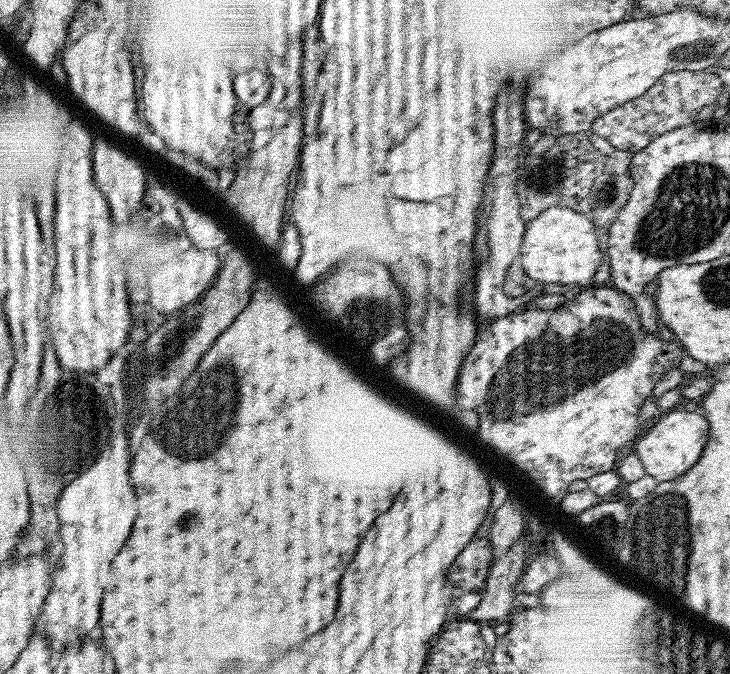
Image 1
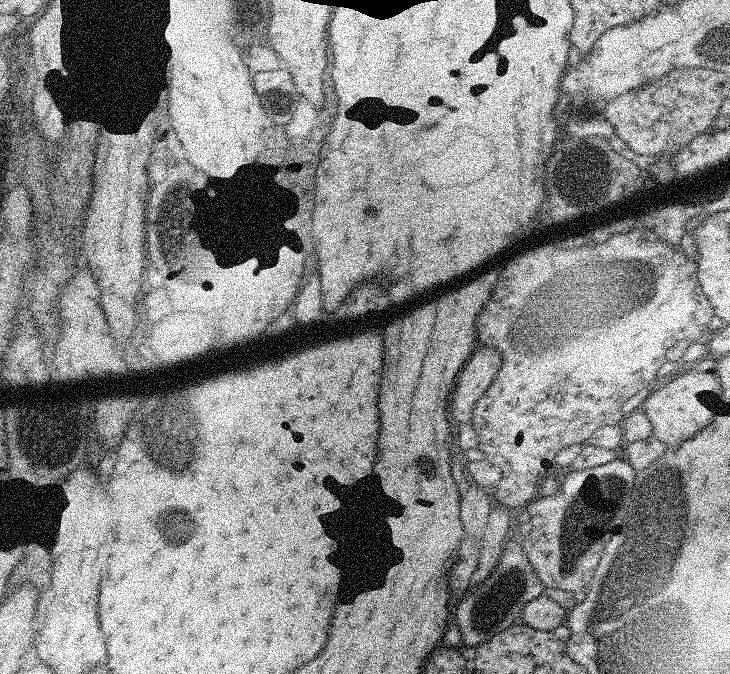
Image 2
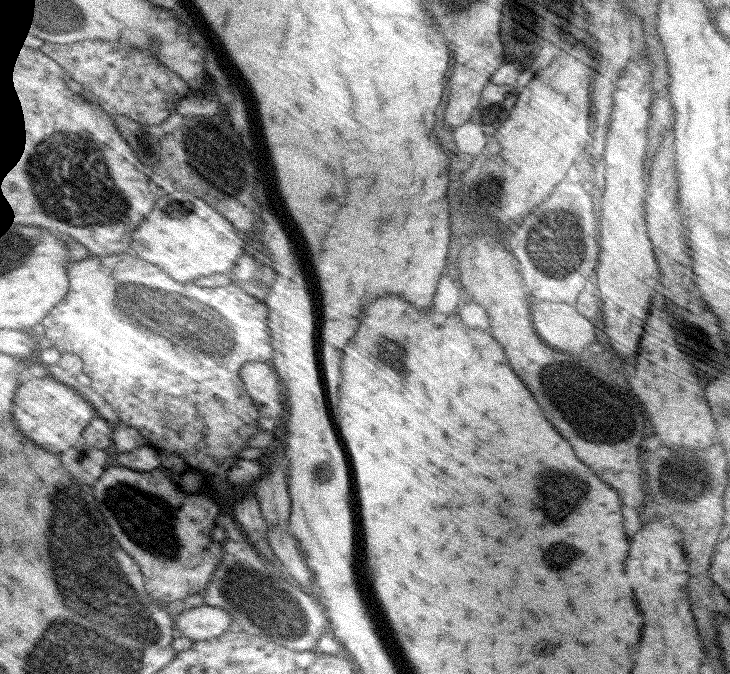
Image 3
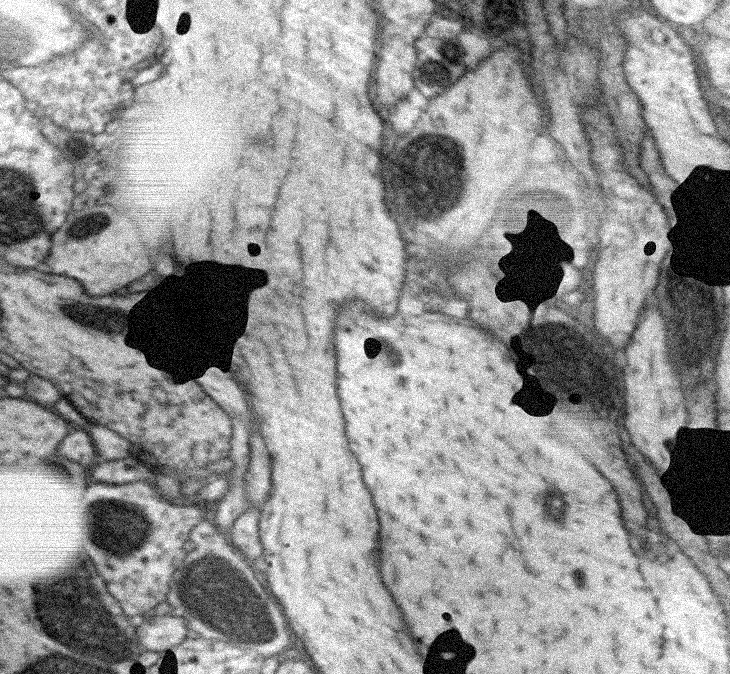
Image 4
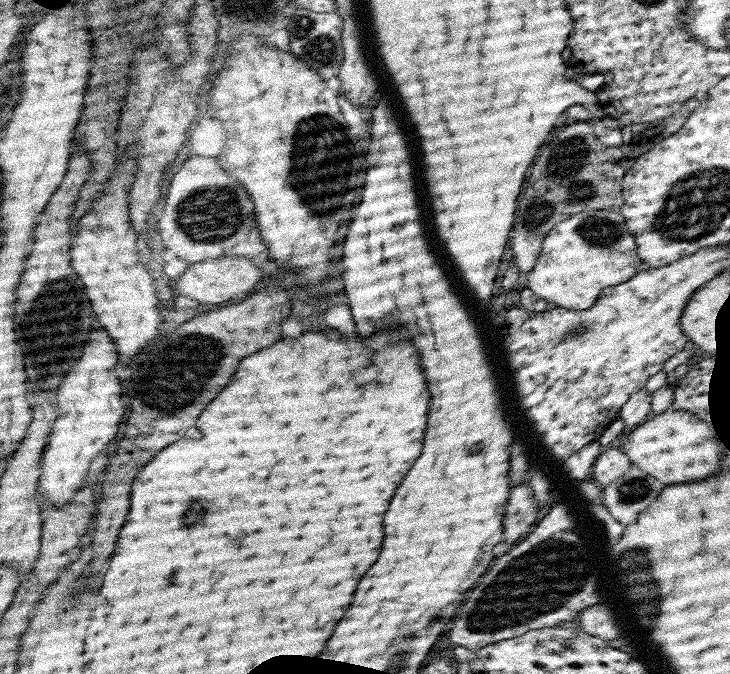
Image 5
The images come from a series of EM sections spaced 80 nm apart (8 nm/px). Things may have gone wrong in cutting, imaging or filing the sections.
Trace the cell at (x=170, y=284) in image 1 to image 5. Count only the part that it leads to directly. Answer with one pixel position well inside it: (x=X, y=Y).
(x=213, y=281)

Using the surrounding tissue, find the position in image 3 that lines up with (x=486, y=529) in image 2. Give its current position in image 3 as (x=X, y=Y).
(x=267, y=531)

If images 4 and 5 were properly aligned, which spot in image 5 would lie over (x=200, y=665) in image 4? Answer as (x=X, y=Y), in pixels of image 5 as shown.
(x=552, y=654)

